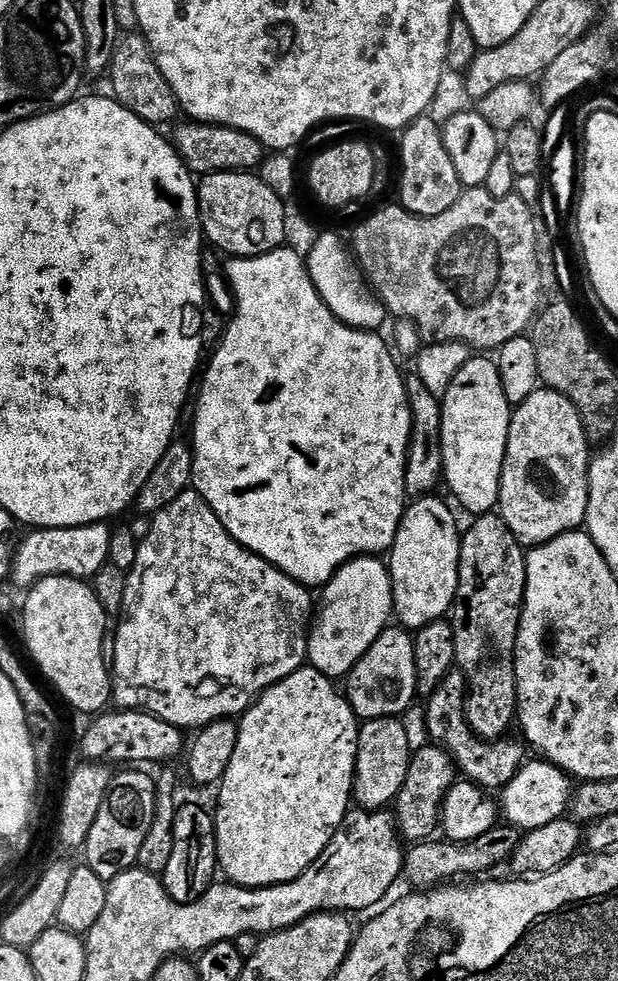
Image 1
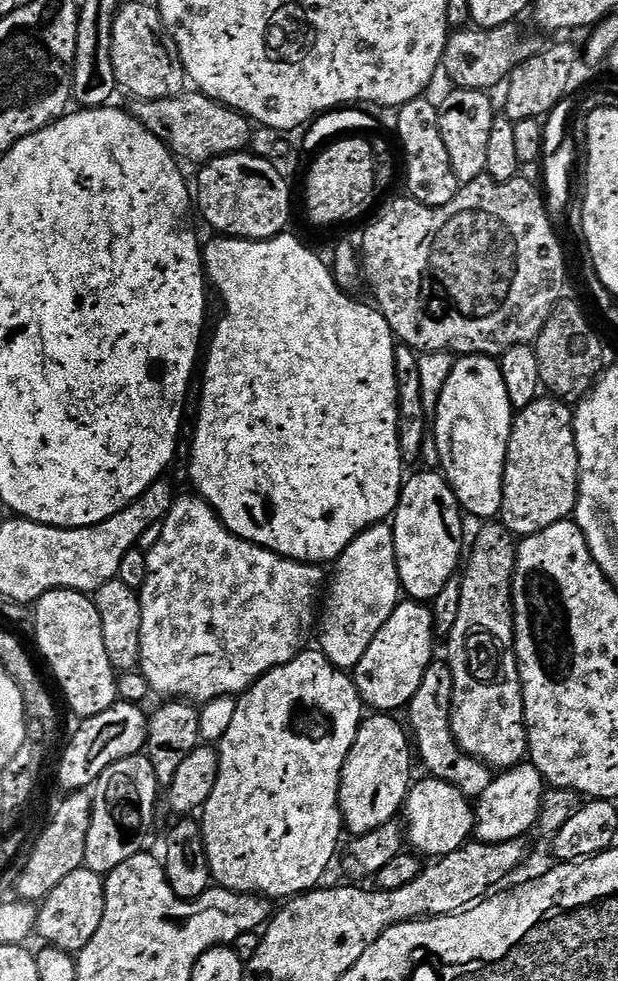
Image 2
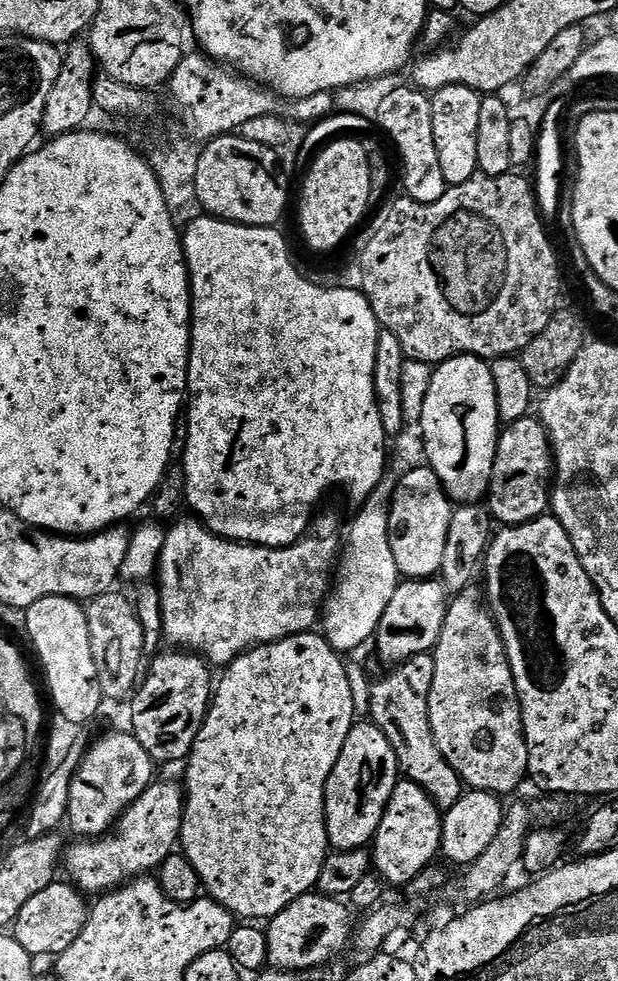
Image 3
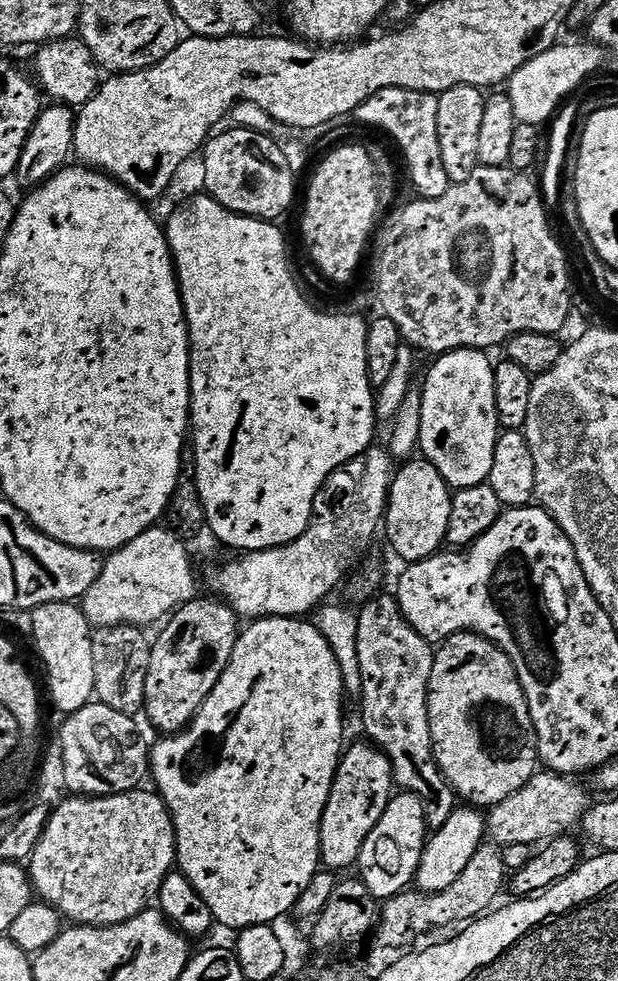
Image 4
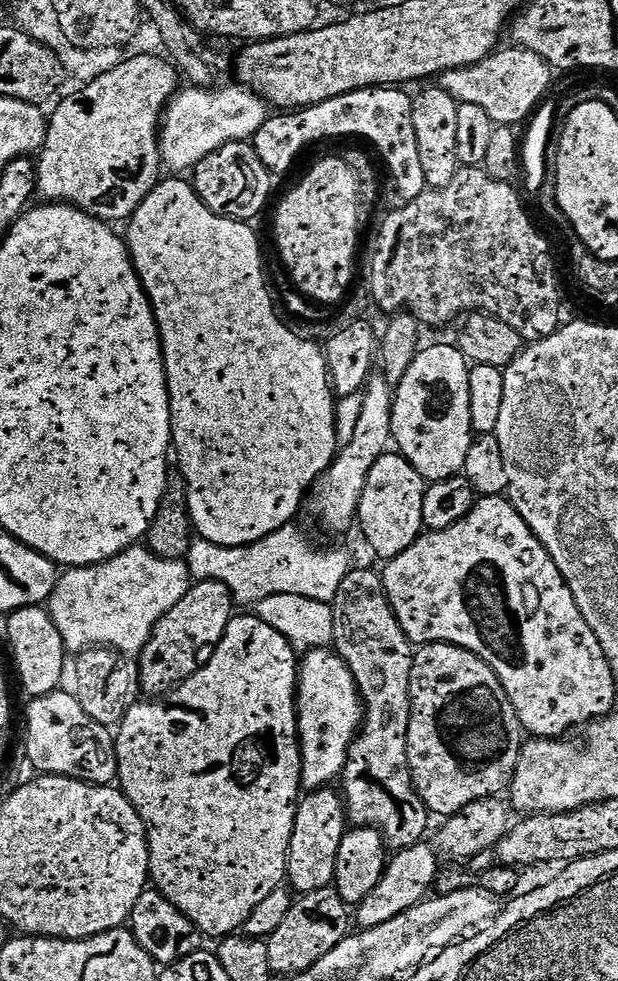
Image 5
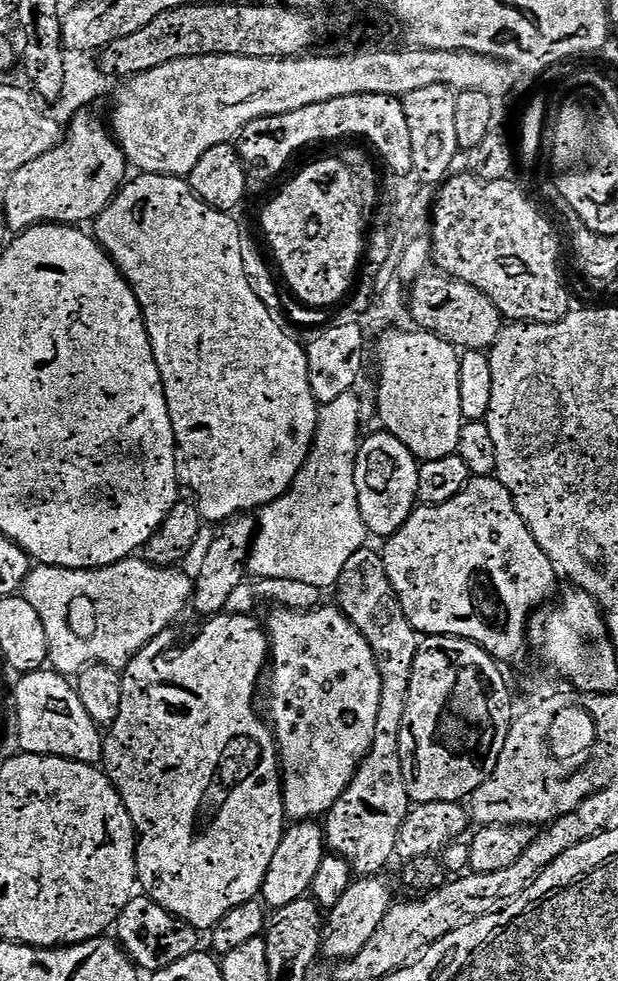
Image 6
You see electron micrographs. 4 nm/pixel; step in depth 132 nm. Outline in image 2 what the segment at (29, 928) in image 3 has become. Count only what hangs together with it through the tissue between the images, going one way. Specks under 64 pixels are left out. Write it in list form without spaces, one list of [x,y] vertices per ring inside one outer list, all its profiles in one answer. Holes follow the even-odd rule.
[[[88,866],[75,868],[39,905],[35,913],[35,935],[40,935],[45,945],[69,954],[79,953],[94,938],[104,913],[104,881],[99,871]]]

